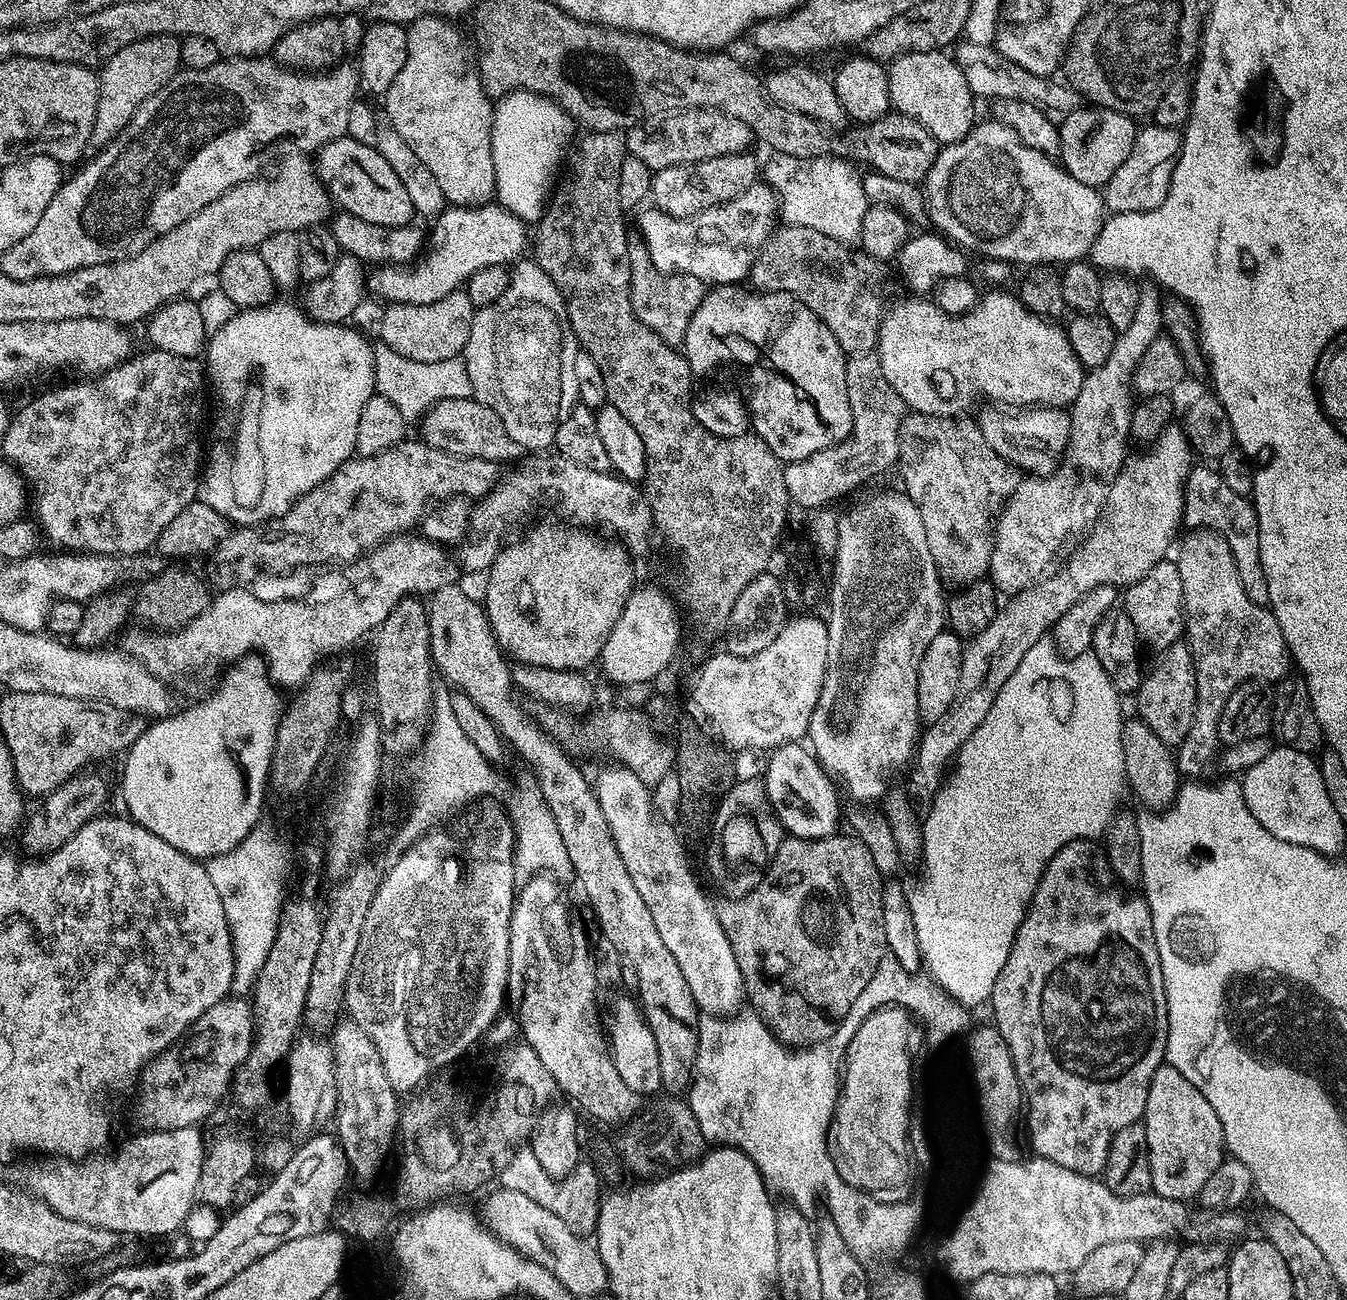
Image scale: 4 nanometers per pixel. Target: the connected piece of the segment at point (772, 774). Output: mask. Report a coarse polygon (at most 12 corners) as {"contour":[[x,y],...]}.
{"contour":[[803,743],[781,744],[762,776],[785,833],[835,837],[836,792]]}

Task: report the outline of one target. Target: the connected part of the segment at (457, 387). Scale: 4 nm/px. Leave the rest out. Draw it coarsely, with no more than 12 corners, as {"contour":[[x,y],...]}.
{"contour":[[375,349],[375,391],[417,419],[471,395],[461,357],[418,363]]}

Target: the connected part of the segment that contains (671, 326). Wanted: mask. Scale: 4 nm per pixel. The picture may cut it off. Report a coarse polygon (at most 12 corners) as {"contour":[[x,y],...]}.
{"contour":[[627,241],[628,300],[655,336],[683,345],[705,281],[660,272]]}

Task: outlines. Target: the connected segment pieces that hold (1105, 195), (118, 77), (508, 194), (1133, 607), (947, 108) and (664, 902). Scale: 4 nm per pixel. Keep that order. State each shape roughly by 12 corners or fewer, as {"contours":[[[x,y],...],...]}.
{"contours":[[[1175,128],[1137,131],[1102,199],[1149,212],[1168,197],[1181,155]],[[180,40],[122,46],[98,72],[96,146],[181,68]],[[535,92],[495,101],[495,199],[539,221],[573,143]],[[1159,560],[1122,592],[1137,641],[1159,654],[1184,636],[1182,574]],[[943,51],[888,68],[897,112],[941,145],[973,126],[975,97]],[[634,886],[697,1009],[738,1011],[744,977],[703,887]]]}

